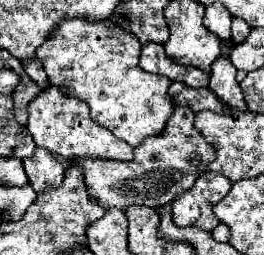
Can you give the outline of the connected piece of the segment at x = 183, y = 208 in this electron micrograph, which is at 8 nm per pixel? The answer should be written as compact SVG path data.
M204 172L192 190L186 190L172 202L172 220L176 226L198 226L212 232L218 218L212 208L230 192L232 182L218 172Z

